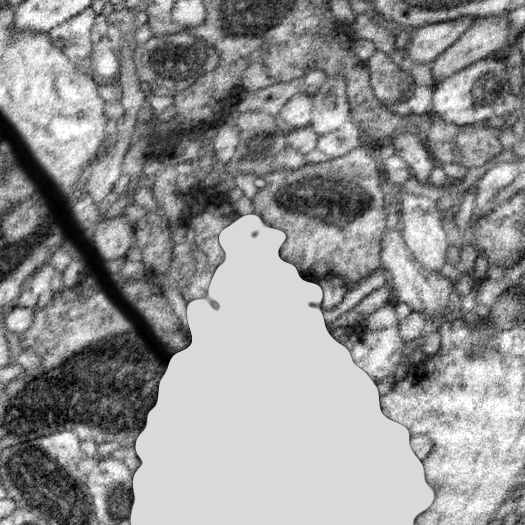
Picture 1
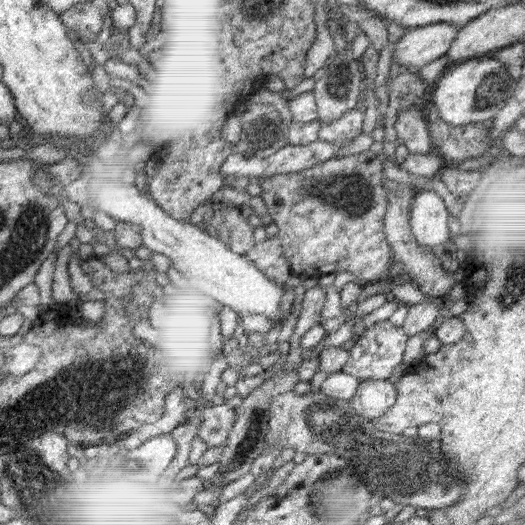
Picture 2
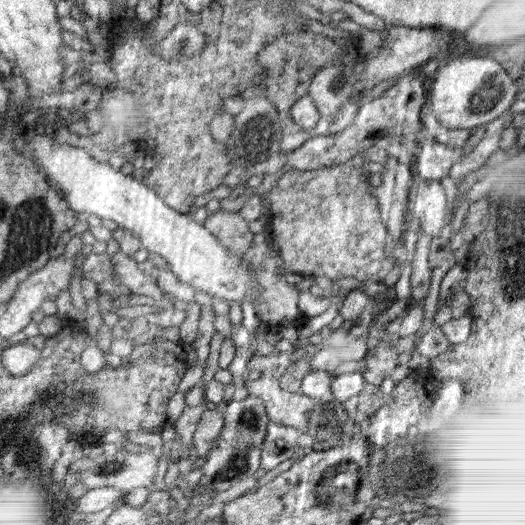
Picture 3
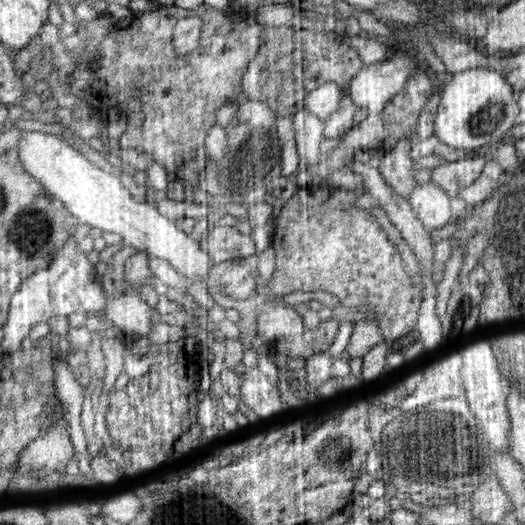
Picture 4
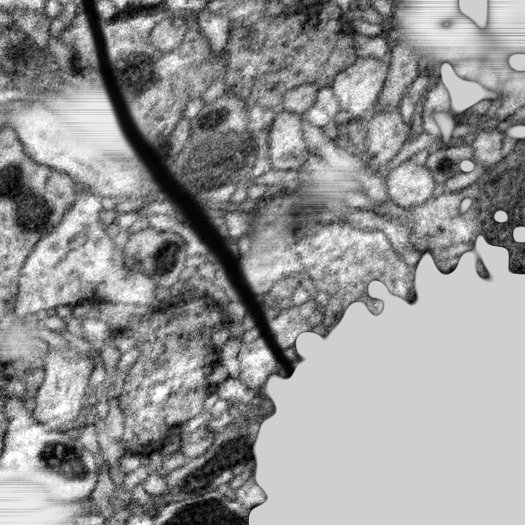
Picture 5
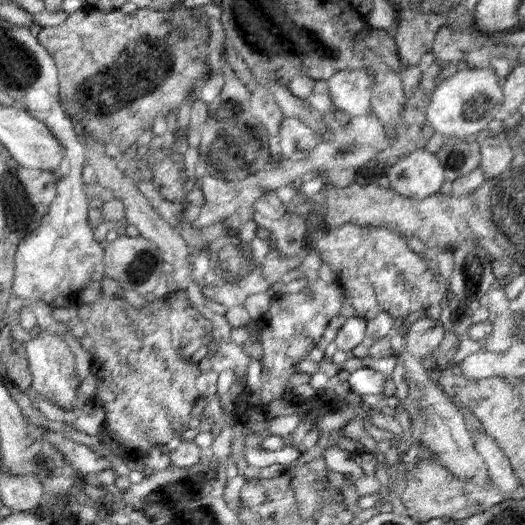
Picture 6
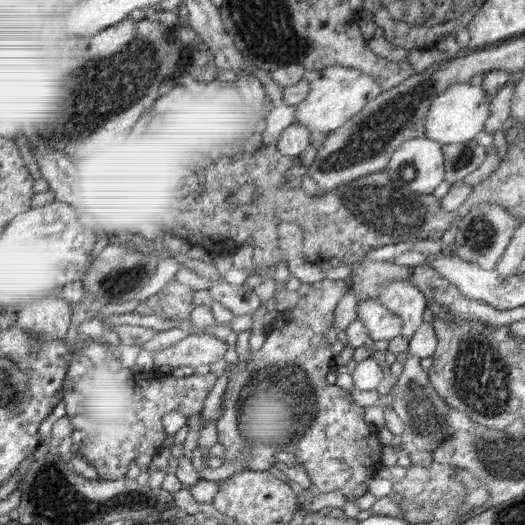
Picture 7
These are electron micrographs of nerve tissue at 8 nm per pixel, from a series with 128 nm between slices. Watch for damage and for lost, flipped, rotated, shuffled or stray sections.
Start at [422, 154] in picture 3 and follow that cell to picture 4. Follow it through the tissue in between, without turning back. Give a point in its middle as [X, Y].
[451, 177]

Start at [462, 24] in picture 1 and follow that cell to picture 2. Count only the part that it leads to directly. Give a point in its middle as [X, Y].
[419, 47]

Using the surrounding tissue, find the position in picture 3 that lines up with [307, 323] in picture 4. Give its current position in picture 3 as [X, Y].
[302, 305]

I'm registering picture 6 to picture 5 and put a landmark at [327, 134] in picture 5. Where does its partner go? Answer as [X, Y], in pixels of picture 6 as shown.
[337, 129]

